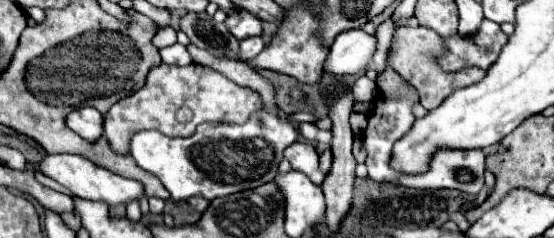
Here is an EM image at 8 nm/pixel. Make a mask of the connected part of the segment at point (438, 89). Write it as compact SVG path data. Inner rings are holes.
M415 26L415 28L399 28L395 32L395 48L391 54L391 66L405 76L407 82L411 82L419 96L421 96L421 104L426 110L435 110L449 94L453 94L455 90L463 88L463 86L471 86L477 84L485 78L485 70L479 66L469 66L469 68L461 68L457 72L445 72L439 66L439 56L445 54L445 44L443 38L423 26Z

